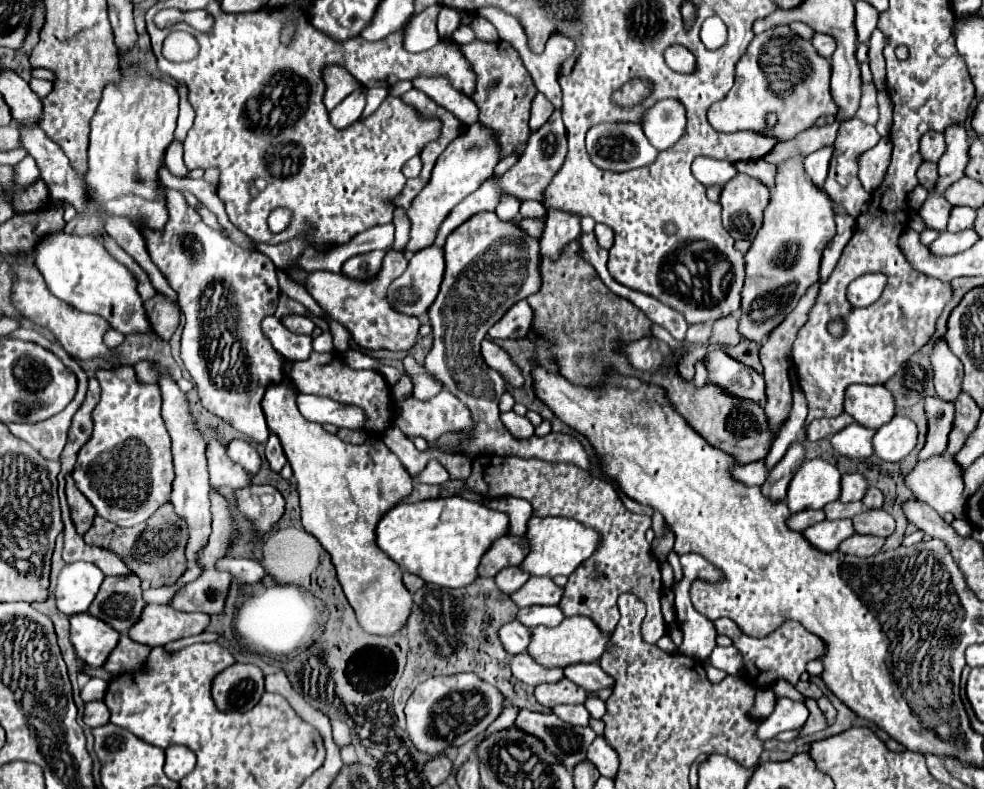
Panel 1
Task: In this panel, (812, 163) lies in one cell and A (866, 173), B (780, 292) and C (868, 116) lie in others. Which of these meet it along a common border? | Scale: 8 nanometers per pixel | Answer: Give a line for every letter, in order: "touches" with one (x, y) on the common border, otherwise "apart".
A: apart
B: touches (808, 176)
C: apart

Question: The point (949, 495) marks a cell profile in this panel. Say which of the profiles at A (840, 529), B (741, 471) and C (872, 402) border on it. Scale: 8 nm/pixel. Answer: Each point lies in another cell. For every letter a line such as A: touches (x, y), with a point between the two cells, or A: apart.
A: apart
B: apart
C: apart

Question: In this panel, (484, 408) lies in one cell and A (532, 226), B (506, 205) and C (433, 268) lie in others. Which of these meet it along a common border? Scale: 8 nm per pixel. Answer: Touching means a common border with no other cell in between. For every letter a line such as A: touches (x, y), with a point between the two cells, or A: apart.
A: touches (523, 231)
B: touches (499, 218)
C: touches (441, 282)

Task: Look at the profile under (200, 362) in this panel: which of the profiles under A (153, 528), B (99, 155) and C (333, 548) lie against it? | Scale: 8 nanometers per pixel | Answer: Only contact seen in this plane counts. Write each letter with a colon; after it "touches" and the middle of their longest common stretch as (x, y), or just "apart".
A: apart
B: touches (168, 215)
C: touches (261, 401)

